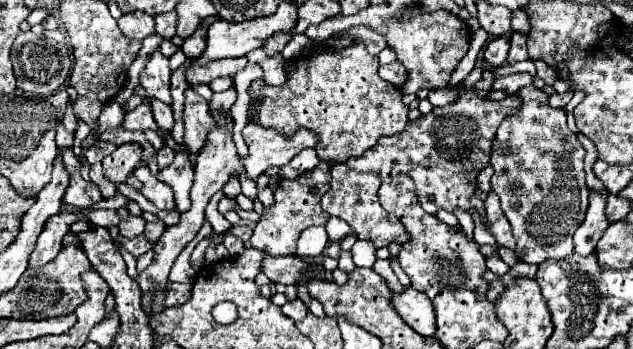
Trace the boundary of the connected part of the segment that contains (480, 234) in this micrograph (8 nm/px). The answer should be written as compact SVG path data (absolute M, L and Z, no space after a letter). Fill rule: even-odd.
M478 213L472 215L475 224L474 240L478 244L497 245L495 238L487 232L486 228L482 225Z

